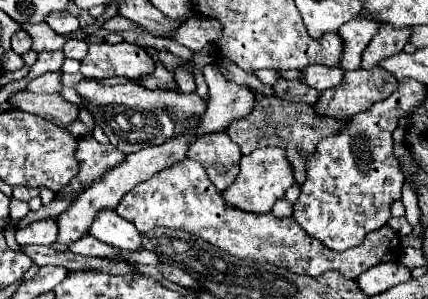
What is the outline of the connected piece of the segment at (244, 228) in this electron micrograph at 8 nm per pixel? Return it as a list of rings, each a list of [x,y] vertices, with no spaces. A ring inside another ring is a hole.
[[[181,160],[173,168],[161,170],[157,176],[139,184],[129,196],[121,198],[117,214],[133,222],[141,234],[151,228],[181,228],[193,232],[195,236],[207,240],[209,244],[241,258],[269,262],[279,268],[287,268],[295,274],[319,276],[327,270],[339,270],[345,278],[355,280],[359,274],[381,262],[397,262],[401,258],[401,240],[391,226],[383,226],[377,232],[371,232],[363,244],[349,248],[345,252],[333,252],[321,246],[319,240],[305,236],[305,230],[293,218],[275,218],[273,214],[249,214],[241,210],[231,210],[225,206],[223,196],[213,184],[209,184],[205,170],[195,160]]]

